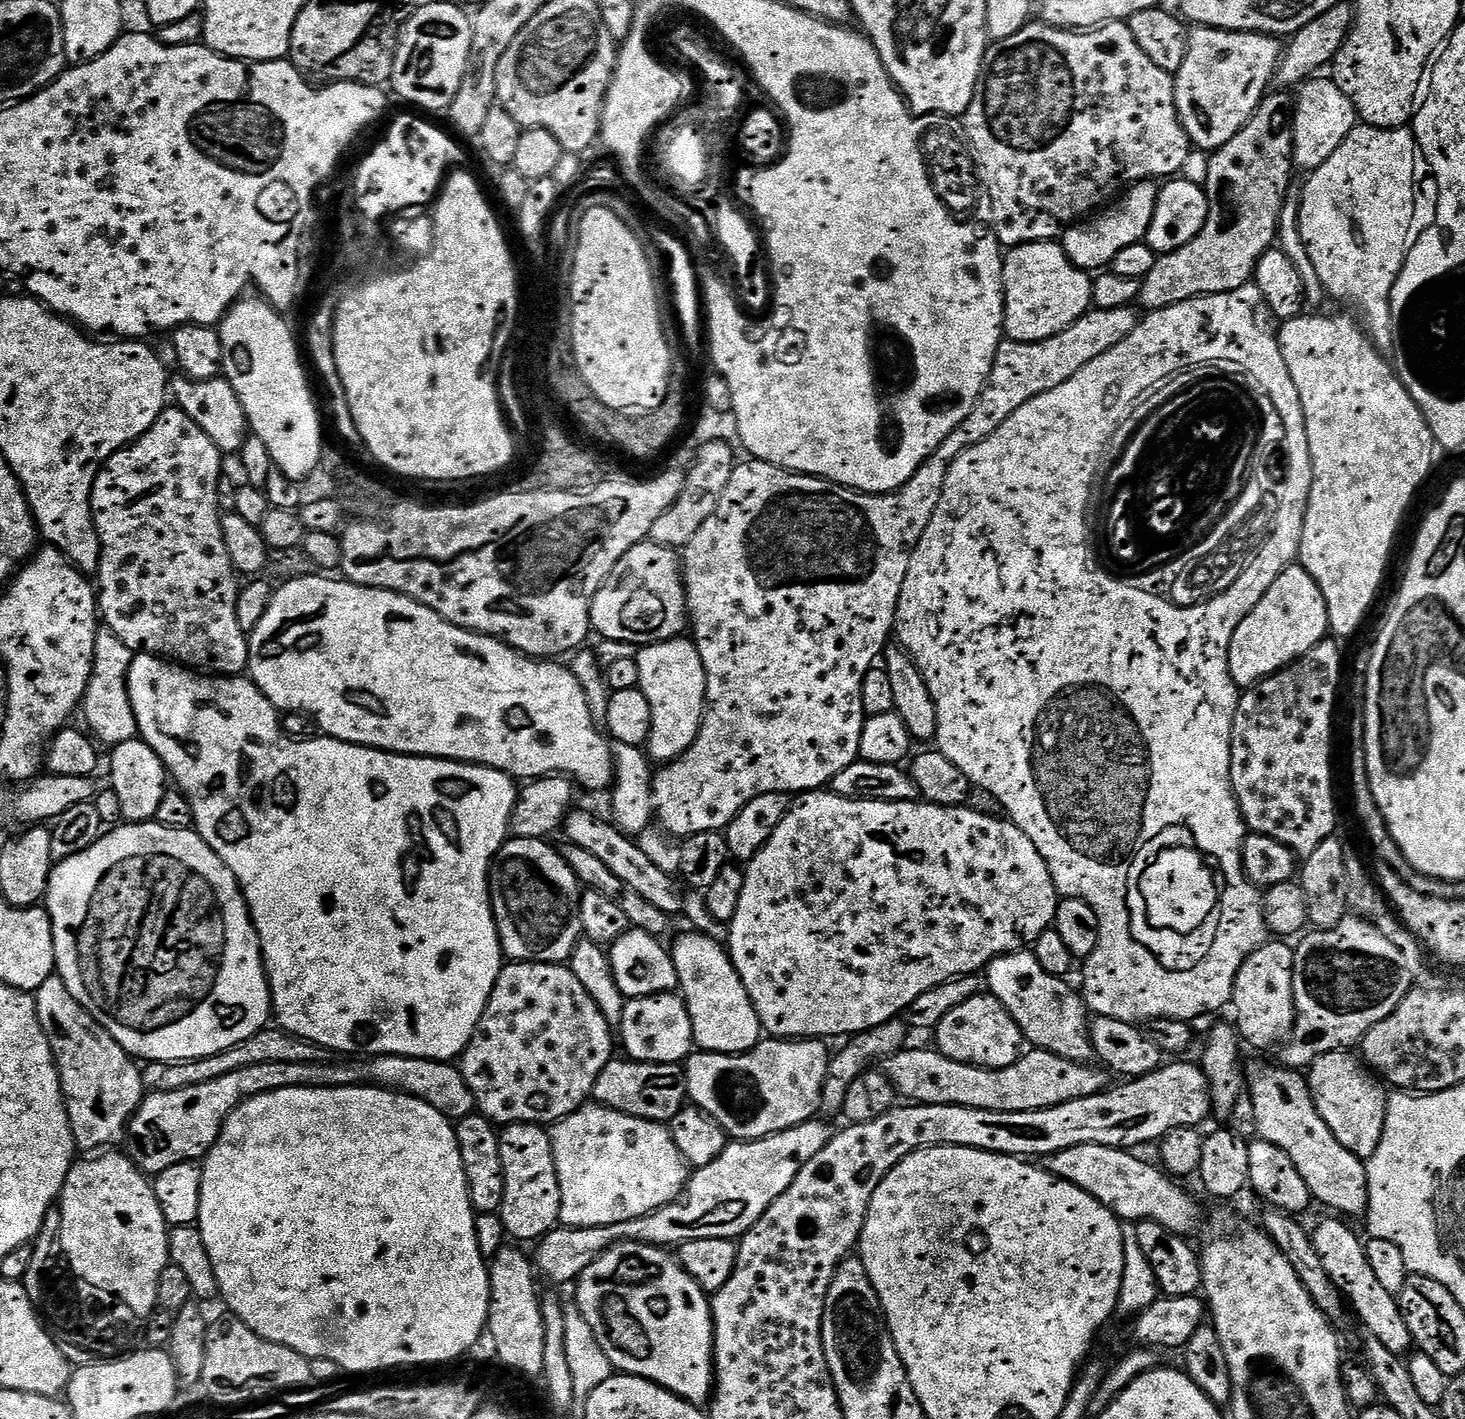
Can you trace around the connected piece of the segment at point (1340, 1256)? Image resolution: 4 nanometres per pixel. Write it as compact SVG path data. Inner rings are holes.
M1332 1218L1336 1220L1324 1220L1317 1226L1316 1232L1311 1233L1312 1245L1314 1250L1318 1250L1318 1258L1322 1258L1322 1266L1326 1266L1326 1274L1330 1274L1330 1278L1334 1282L1334 1286L1342 1293L1345 1301L1356 1311L1361 1322L1367 1329L1367 1335L1378 1338L1378 1342L1382 1342L1382 1346L1386 1346L1386 1350L1394 1350L1401 1354L1407 1353L1407 1348L1413 1347L1414 1341L1410 1330L1406 1326L1406 1322L1400 1313L1399 1299L1376 1277L1376 1268L1372 1265L1372 1260L1368 1257L1368 1252L1364 1249L1364 1244L1347 1228L1345 1221L1340 1218Z

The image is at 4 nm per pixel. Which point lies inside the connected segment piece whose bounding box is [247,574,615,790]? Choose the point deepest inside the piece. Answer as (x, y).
(372, 667)

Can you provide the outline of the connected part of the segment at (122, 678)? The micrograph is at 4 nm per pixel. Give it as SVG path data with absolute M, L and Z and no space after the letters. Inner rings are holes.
M101 627L97 632L94 644L94 666L90 686L84 695L82 716L84 712L84 720L88 723L89 728L87 731L101 745L104 743L108 744L107 746L115 746L127 740L137 739L138 729L134 706L130 702L130 690L128 689L128 675L133 655L134 653L126 646L126 642L118 638L118 634L114 634L106 627Z

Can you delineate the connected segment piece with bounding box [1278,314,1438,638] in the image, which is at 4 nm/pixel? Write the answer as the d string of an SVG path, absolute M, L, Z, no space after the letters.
M1305 314L1293 320L1283 321L1279 325L1278 339L1282 358L1286 358L1286 366L1290 370L1290 378L1294 378L1294 386L1298 386L1298 398L1302 398L1302 414L1306 414L1306 438L1310 442L1312 469L1316 477L1312 480L1310 502L1306 506L1306 522L1302 528L1302 546L1300 547L1299 567L1305 568L1318 582L1322 590L1322 598L1326 598L1328 626L1331 635L1352 636L1360 628L1360 623L1368 616L1372 603L1376 600L1376 591L1384 580L1384 571L1388 568L1388 555L1392 552L1392 543L1396 540L1396 531L1416 496L1416 491L1424 484L1428 471L1432 468L1432 455L1438 452L1436 439L1432 436L1430 426L1426 422L1424 412L1414 402L1414 398L1406 390L1406 386L1396 375L1395 367L1384 361L1385 353L1372 343L1372 337L1355 319L1348 316L1320 316L1324 314Z

